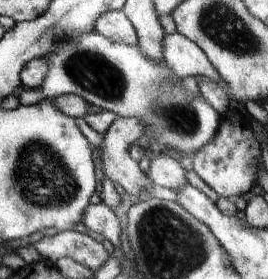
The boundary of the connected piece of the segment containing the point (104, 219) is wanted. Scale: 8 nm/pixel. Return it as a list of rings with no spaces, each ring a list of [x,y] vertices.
[[[91,204],[82,217],[82,223],[90,231],[106,237],[113,246],[119,245],[121,239],[121,228],[118,217],[105,204]]]

